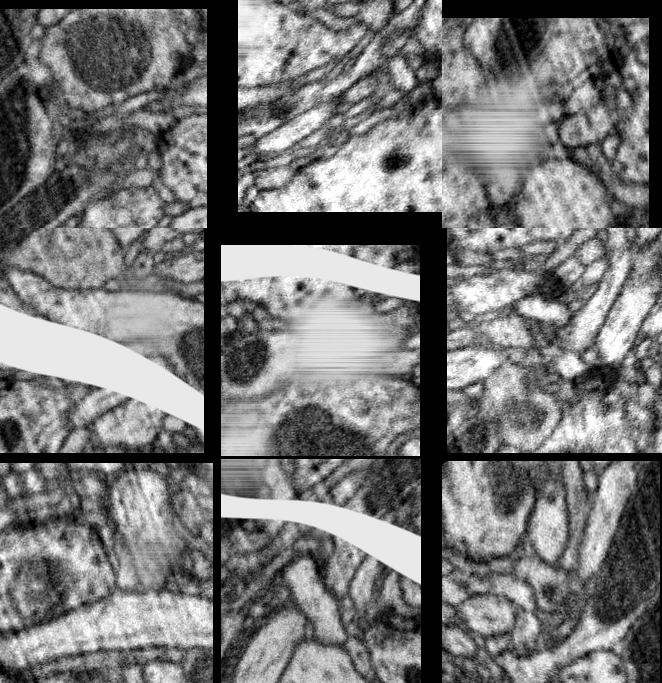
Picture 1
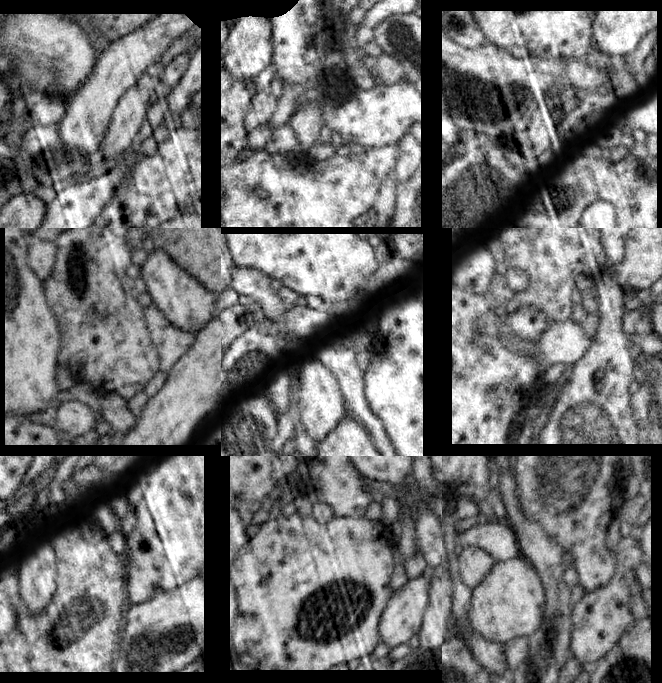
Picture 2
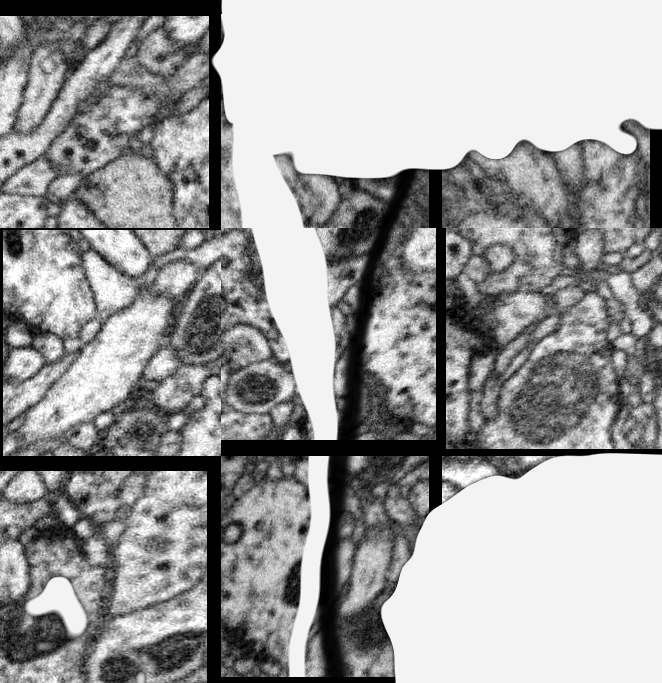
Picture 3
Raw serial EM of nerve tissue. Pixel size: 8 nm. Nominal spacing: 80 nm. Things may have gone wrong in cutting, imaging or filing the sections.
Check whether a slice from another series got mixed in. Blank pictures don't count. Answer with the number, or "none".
none

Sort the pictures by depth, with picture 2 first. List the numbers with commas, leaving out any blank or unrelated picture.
2, 3, 1

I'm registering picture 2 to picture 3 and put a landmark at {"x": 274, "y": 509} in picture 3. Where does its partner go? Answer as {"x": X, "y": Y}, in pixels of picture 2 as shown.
{"x": 288, "y": 540}

